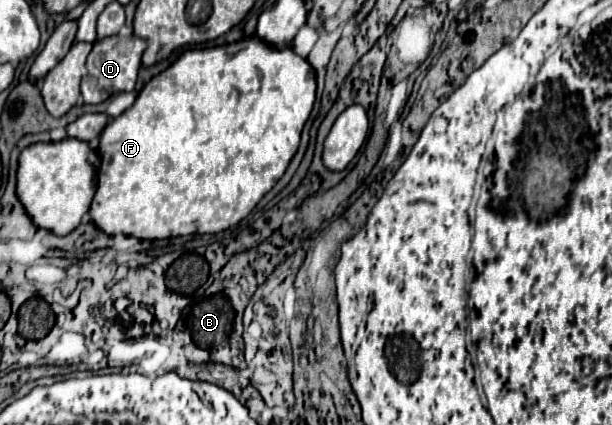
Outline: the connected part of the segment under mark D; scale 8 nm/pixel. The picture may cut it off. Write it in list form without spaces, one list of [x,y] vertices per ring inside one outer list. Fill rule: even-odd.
[[[113,35],[113,37],[105,37],[93,43],[93,51],[87,57],[87,75],[81,79],[81,95],[85,99],[85,103],[103,103],[105,99],[109,99],[113,93],[121,93],[121,91],[133,91],[135,81],[137,81],[137,73],[141,67],[141,55],[147,47],[147,41],[135,35],[129,37],[121,37],[121,35]]]

